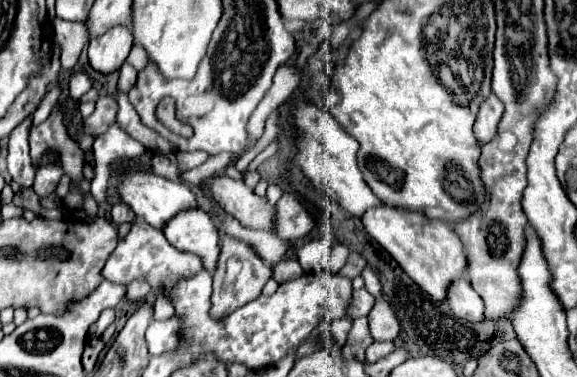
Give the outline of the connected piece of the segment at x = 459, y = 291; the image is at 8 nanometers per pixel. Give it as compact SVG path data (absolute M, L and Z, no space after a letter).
M468 278L456 280L450 286L448 292L448 300L446 300L452 308L452 312L458 318L464 318L468 322L482 322L484 320L484 306L482 306L482 298L478 296L478 292L470 286Z

